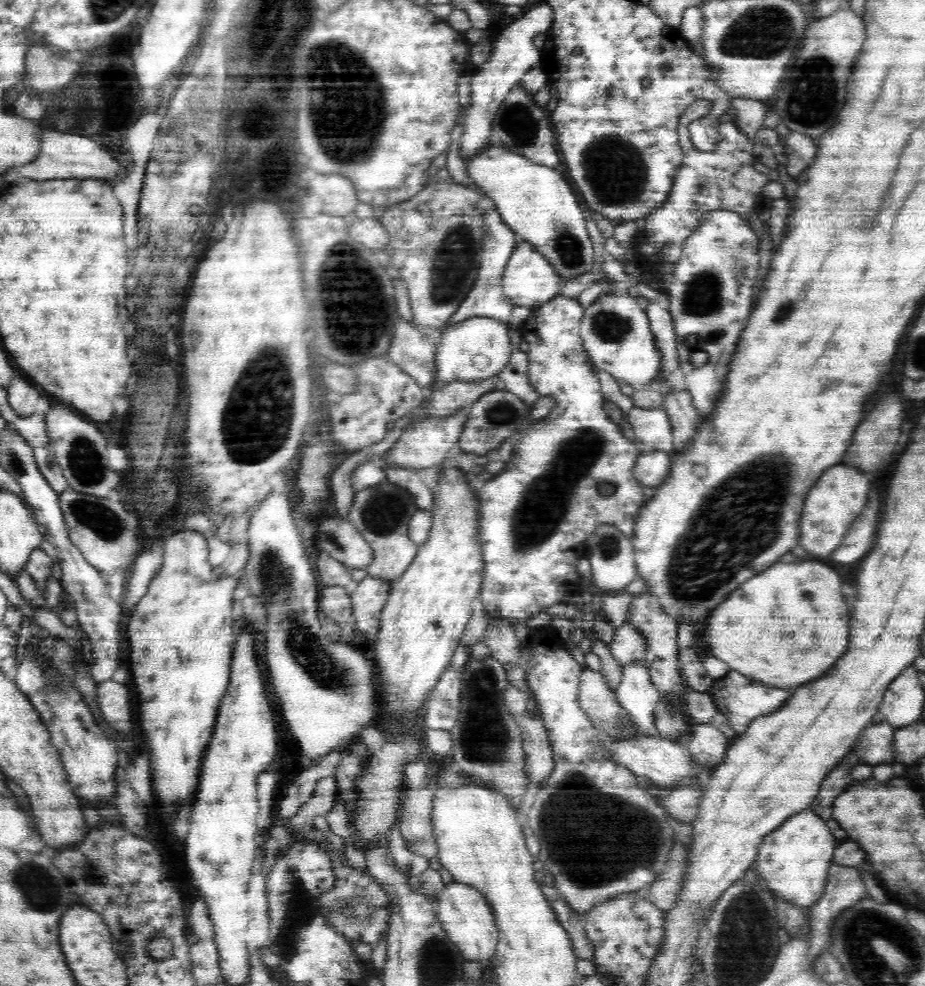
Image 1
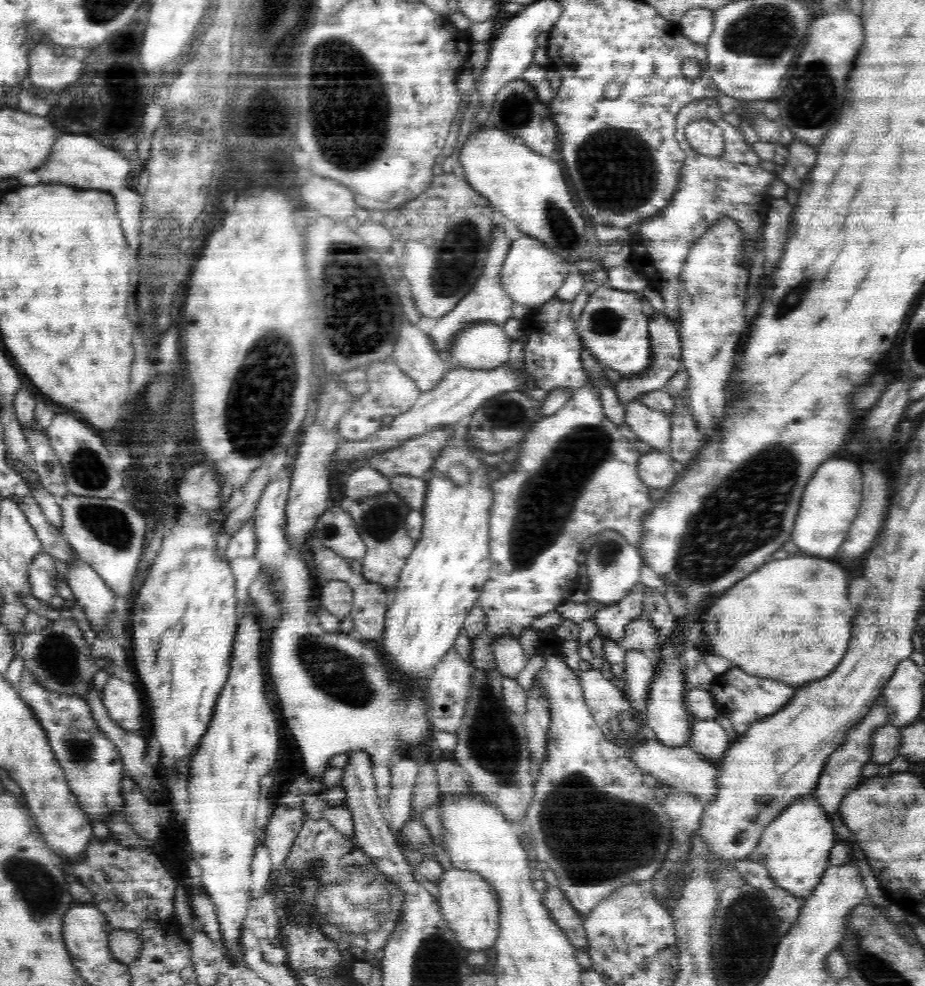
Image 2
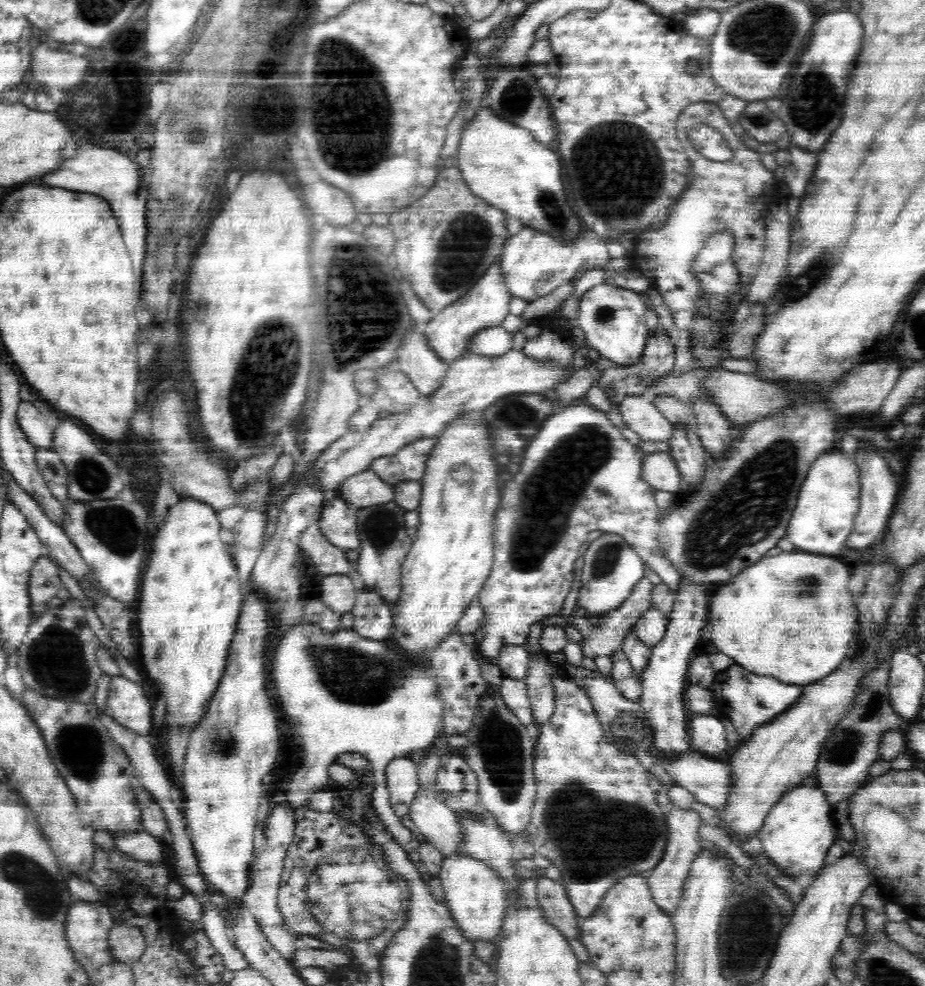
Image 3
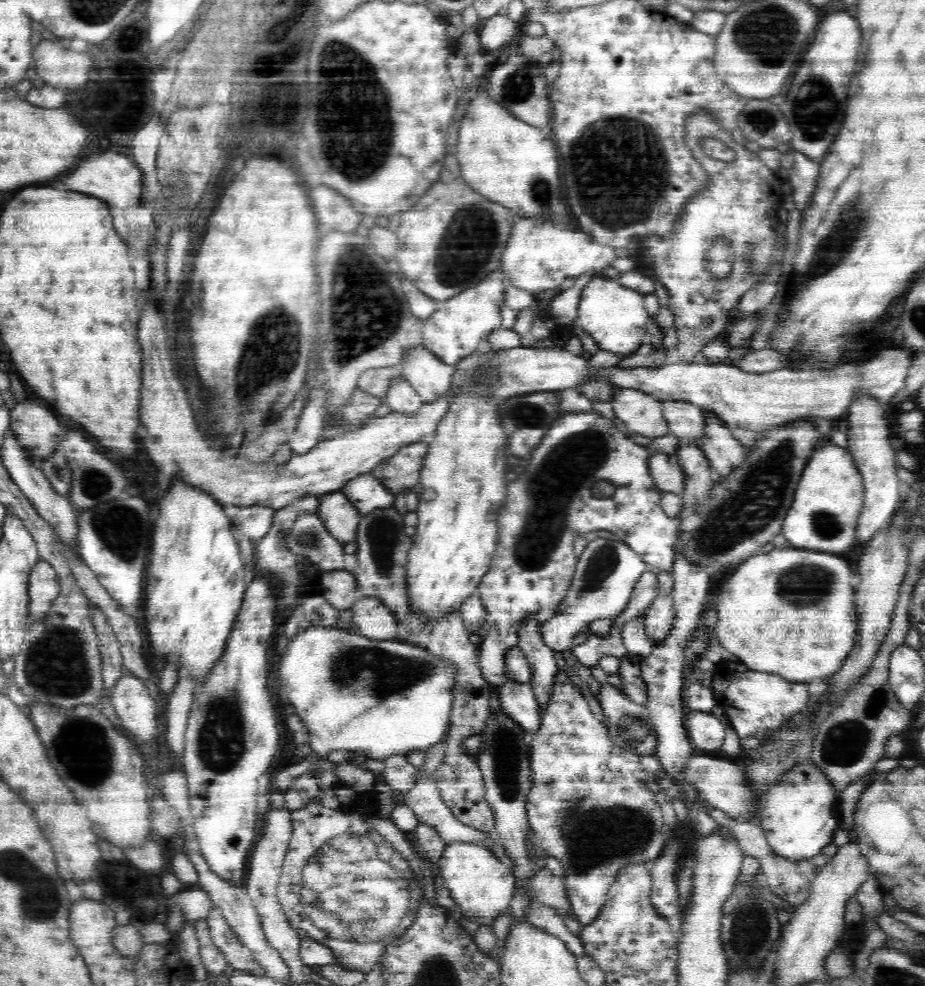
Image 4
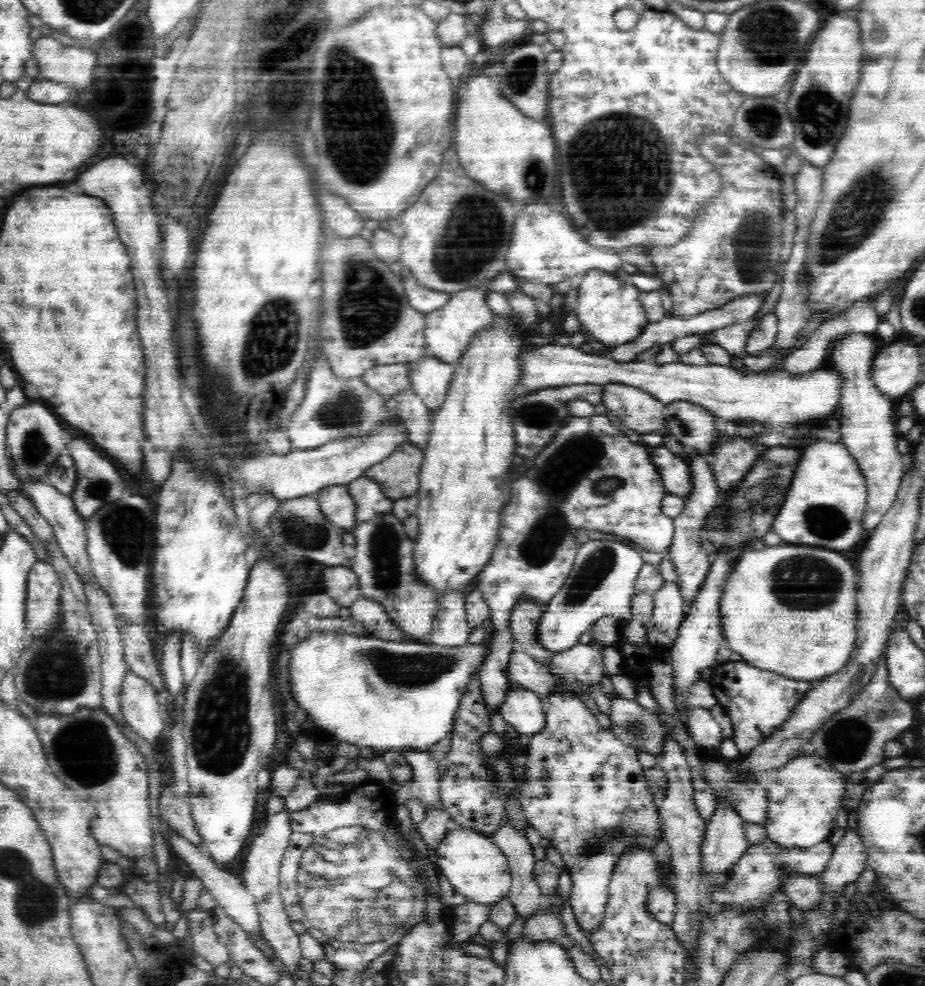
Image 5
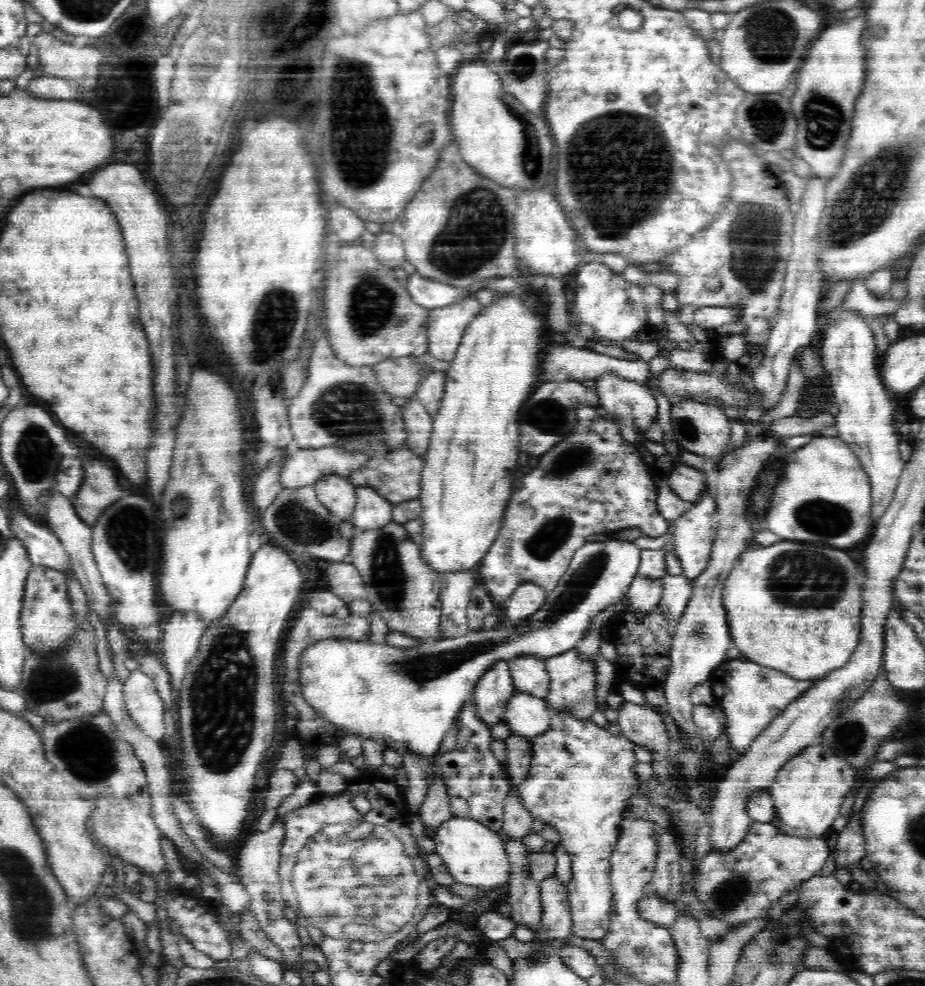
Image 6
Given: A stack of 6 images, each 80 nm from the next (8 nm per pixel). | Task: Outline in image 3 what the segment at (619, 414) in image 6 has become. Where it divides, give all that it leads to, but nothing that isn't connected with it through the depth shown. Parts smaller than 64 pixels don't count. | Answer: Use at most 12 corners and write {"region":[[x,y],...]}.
{"region":[[651,395],[626,396],[617,405],[641,440],[667,442],[676,428]]}

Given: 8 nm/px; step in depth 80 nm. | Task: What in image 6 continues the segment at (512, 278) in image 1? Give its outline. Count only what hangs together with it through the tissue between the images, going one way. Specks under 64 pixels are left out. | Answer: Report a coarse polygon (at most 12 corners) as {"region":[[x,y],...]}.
{"region":[[548,190],[517,194],[515,260],[561,280],[619,254],[592,252]]}

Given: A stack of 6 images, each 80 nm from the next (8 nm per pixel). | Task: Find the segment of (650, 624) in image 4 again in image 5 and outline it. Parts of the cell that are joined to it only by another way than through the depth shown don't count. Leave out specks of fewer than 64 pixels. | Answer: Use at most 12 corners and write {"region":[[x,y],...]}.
{"region":[[677,581],[663,582],[653,596],[650,622],[674,635],[686,605]]}

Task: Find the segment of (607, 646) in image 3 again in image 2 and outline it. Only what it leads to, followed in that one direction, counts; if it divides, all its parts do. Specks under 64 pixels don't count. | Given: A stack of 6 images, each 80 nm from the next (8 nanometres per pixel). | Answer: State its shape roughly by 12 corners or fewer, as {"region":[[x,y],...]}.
{"region":[[636,584],[618,603],[599,607],[604,641],[617,643],[642,618],[645,588]]}

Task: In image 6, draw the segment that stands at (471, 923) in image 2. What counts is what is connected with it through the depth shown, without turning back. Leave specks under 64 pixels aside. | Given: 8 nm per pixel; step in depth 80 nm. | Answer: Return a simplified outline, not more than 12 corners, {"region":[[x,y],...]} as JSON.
{"region":[[453,814],[433,836],[455,882],[487,893],[511,876],[499,832]]}

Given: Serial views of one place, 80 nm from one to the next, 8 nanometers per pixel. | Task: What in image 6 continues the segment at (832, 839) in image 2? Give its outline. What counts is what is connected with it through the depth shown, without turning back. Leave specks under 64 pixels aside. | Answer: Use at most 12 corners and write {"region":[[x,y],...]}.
{"region":[[825,744],[767,788],[771,823],[827,838],[858,769]]}

